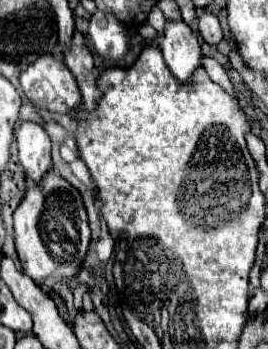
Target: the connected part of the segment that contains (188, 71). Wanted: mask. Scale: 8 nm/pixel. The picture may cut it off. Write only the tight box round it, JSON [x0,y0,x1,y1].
[159,20,201,82]

